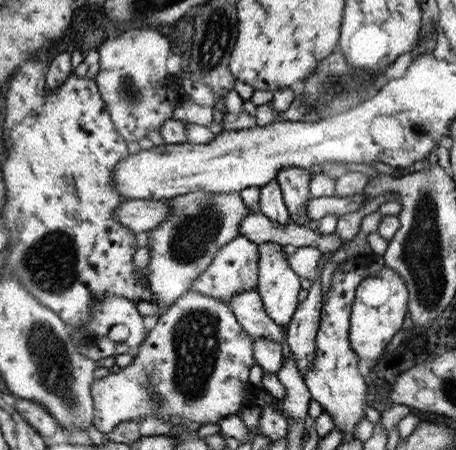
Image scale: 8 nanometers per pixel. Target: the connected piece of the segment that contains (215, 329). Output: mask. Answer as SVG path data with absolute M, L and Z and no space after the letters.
M188 291L174 300L172 304L158 315L154 327L149 330L145 339L142 340L142 343L136 347L131 354L133 360L126 367L122 367L118 373L109 373L105 377L93 380L90 385L90 394L92 395L94 408L91 425L103 434L112 431L120 421L136 421L136 419L142 419L142 417L146 416L160 418L167 422L169 422L170 418L181 417L181 419L190 419L190 421L196 421L196 423L217 424L220 418L238 413L243 407L242 401L244 401L247 390L251 388L251 384L248 382L248 371L250 371L250 367L255 364L251 337L243 330L243 327L238 321L235 320L234 314L228 305L218 298L210 297L203 293Z

